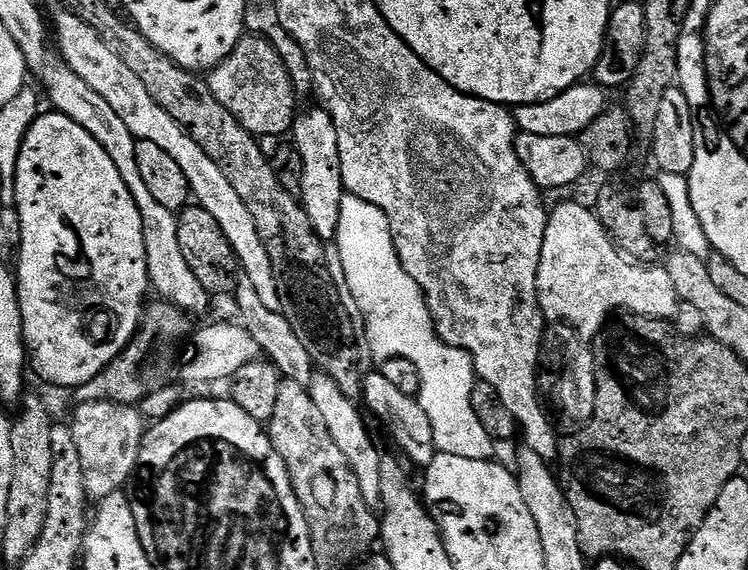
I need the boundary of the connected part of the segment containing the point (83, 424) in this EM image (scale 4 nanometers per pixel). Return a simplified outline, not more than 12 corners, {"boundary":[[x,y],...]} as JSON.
{"boundary":[[101,398],[70,419],[84,495],[131,481],[146,423],[139,407]]}

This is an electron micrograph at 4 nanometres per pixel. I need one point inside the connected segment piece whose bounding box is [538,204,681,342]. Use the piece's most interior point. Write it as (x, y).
(582, 277)

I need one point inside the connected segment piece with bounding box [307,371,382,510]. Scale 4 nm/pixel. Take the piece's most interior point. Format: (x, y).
(339, 412)

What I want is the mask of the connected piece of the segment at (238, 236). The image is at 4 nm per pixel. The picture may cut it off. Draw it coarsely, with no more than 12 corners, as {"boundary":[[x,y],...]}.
{"boundary":[[72,12],[54,44],[137,140],[182,166],[239,271],[280,311],[270,254],[214,158]]}

